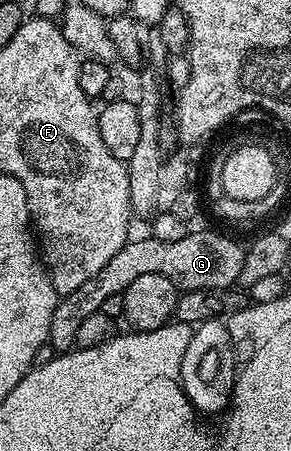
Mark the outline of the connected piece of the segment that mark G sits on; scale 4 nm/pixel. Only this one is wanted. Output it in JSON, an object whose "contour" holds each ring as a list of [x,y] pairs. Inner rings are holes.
{"contour":[[[190,231],[183,239],[164,241],[152,235],[146,235],[136,241],[130,239],[117,254],[111,258],[111,263],[99,271],[79,291],[64,294],[58,300],[55,311],[51,315],[51,331],[48,342],[57,351],[69,351],[77,344],[79,327],[90,317],[100,313],[103,302],[110,295],[125,293],[139,275],[167,275],[178,290],[187,289],[228,289],[236,286],[243,268],[245,249],[237,241],[229,237],[220,237],[217,233],[197,233]]]}

